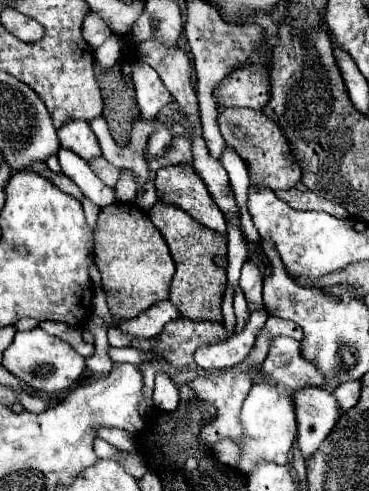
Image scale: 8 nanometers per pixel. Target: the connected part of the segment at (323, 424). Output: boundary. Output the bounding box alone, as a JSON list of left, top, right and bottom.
[294,387,342,461]

